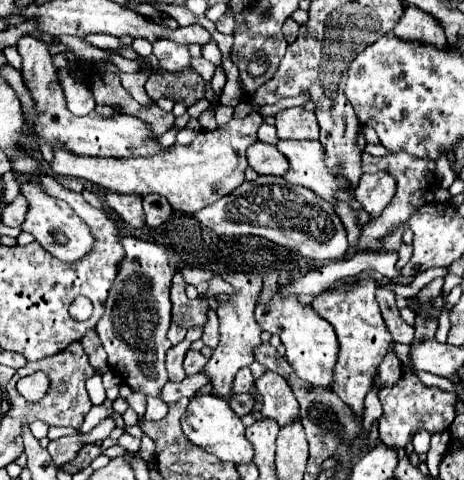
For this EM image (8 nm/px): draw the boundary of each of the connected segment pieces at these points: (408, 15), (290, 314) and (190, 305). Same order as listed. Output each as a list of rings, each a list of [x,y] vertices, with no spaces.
[[[408,5],[404,11],[404,17],[394,27],[396,37],[412,39],[412,41],[432,41],[434,45],[444,45],[446,33],[440,21],[432,17],[430,13],[424,13],[416,5]]]
[[[296,295],[282,297],[282,299],[272,299],[268,305],[258,303],[256,305],[256,323],[262,327],[262,331],[274,331],[280,335],[284,347],[286,347],[286,359],[292,365],[294,373],[314,385],[314,387],[332,387],[332,373],[334,365],[338,359],[338,337],[334,333],[334,327],[316,315],[308,305],[302,305]]]
[[[176,271],[174,279],[172,279],[172,305],[174,305],[172,307],[172,325],[168,331],[168,339],[172,341],[172,345],[182,343],[186,337],[186,331],[190,327],[196,327],[196,325],[202,327],[208,319],[208,307],[210,307],[208,295],[196,297],[194,301],[190,301],[184,293],[184,285],[186,285],[186,281]]]

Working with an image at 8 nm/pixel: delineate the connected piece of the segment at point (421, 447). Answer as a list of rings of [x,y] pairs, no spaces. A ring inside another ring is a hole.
[[[418,431],[416,435],[414,435],[414,439],[412,439],[412,445],[414,445],[414,451],[416,453],[426,453],[428,451],[428,447],[430,447],[430,433],[428,431]]]

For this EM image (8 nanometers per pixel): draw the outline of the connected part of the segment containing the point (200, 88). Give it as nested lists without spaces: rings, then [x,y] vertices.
[[[160,69],[160,73],[148,77],[146,93],[152,101],[168,97],[172,101],[194,105],[204,97],[204,79],[194,69],[188,69],[188,73],[168,73]]]

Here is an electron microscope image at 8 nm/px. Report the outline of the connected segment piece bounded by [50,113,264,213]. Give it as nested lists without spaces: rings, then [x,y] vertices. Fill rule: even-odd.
[[[250,113],[244,119],[232,119],[228,125],[216,127],[214,131],[200,131],[190,145],[174,145],[164,157],[102,158],[82,157],[68,149],[54,147],[54,159],[50,169],[56,175],[88,179],[108,191],[148,195],[158,193],[168,199],[172,209],[184,213],[196,213],[216,199],[228,195],[232,189],[244,183],[244,171],[248,167],[246,149],[258,141],[256,131],[264,119],[260,113]]]

